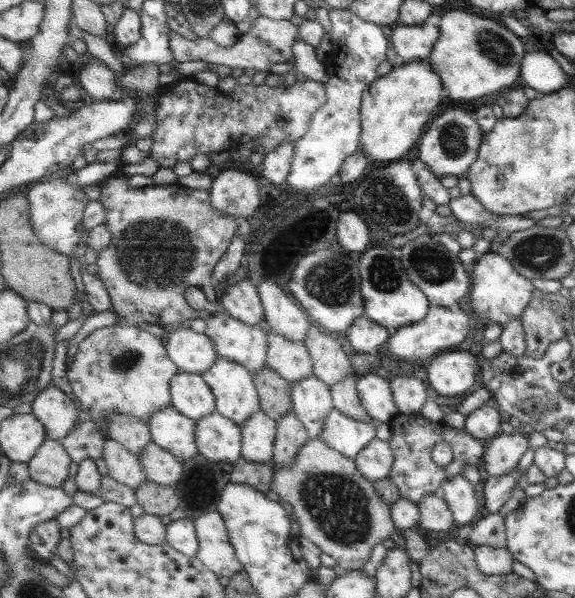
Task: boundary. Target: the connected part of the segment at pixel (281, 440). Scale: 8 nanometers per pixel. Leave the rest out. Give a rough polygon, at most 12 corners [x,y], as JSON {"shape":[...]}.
{"shape":[[292,410],[278,423],[273,459],[291,466],[307,430]]}

